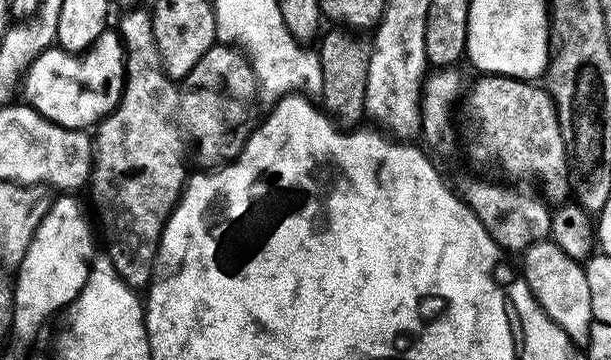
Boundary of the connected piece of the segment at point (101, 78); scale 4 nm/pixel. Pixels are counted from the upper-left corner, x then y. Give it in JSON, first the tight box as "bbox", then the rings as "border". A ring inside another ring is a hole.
{"bbox":[20,30,126,130],"border":[[[114,30],[103,32],[90,48],[77,54],[66,52],[59,46],[46,48],[34,59],[32,66],[26,68],[20,81],[20,96],[25,103],[53,124],[79,130],[93,129],[109,112],[113,112],[125,89],[126,48],[122,44],[121,36]]]}

